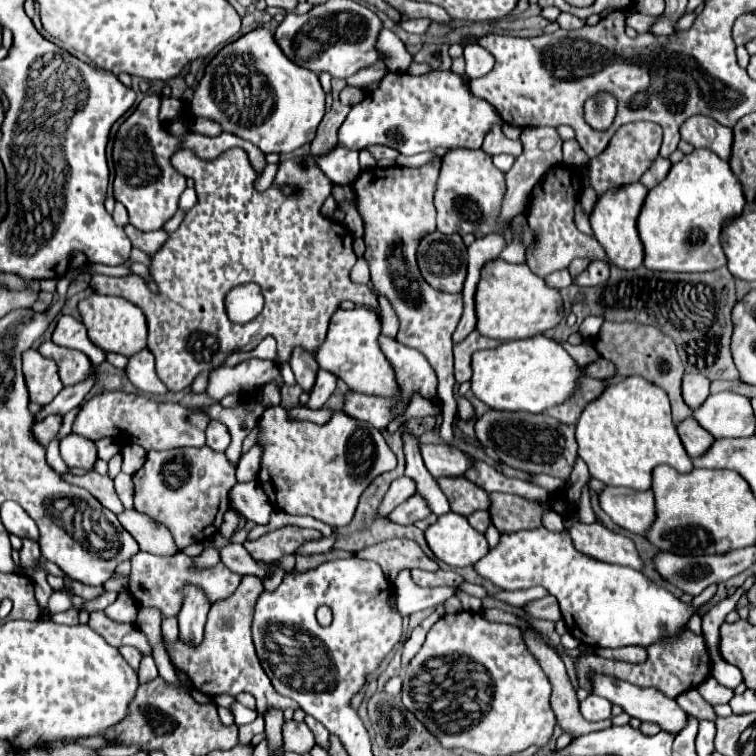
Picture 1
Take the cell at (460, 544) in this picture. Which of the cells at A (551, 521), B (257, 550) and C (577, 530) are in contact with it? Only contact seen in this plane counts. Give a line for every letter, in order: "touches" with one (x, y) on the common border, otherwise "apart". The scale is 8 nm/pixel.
A: apart
B: apart
C: apart

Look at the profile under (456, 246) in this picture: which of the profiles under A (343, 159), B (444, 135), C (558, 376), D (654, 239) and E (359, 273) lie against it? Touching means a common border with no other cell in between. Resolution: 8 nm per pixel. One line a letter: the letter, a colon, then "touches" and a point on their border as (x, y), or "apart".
A: apart
B: apart
C: apart
D: apart
E: apart

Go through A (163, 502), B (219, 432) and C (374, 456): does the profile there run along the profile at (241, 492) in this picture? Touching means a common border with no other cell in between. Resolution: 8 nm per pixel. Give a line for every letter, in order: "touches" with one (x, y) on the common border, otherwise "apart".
A: touches (228, 494)
B: apart
C: touches (265, 493)

